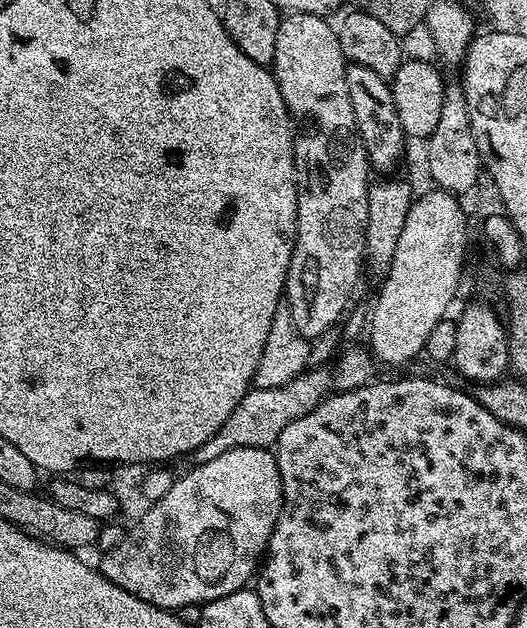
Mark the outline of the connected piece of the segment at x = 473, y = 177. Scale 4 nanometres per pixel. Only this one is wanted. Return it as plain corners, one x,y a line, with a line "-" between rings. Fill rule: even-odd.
451,84
446,87
439,125
428,138
426,146
427,166
434,180
433,184
455,196
465,195
482,173
483,163
471,130
464,89
460,85

